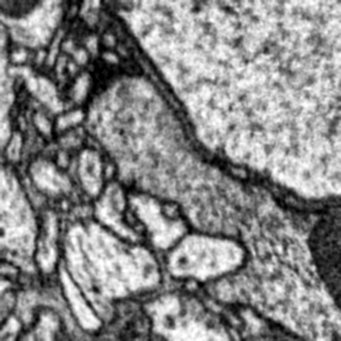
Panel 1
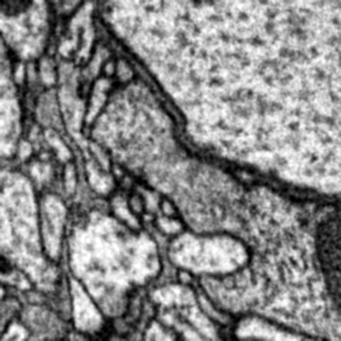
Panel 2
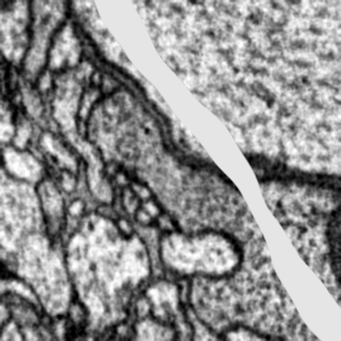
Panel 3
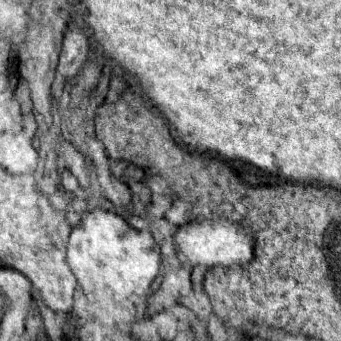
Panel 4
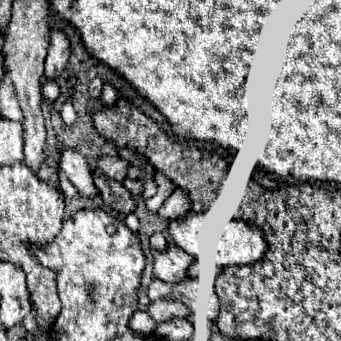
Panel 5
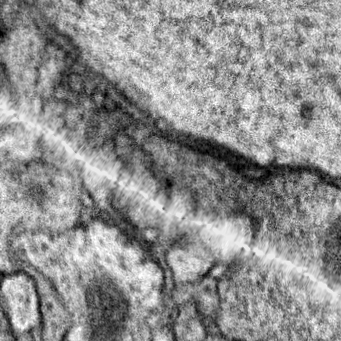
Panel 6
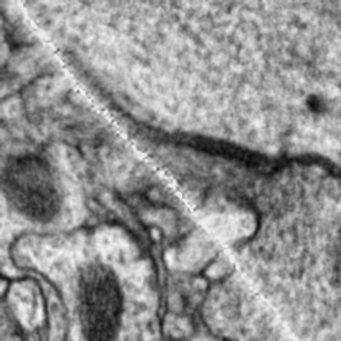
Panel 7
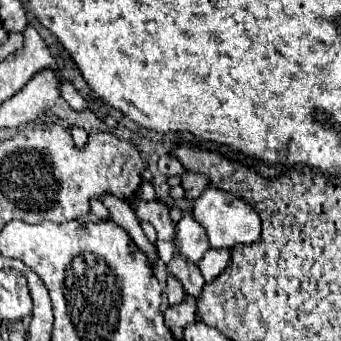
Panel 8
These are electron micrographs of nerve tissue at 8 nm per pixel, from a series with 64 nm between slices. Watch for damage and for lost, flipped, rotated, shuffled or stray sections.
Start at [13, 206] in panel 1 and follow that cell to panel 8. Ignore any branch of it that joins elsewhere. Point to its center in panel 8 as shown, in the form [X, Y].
[39, 177]

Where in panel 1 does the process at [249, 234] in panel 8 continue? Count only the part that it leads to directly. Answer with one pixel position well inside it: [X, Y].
[207, 258]

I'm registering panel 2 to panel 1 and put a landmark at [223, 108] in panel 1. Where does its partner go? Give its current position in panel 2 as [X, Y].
[225, 110]

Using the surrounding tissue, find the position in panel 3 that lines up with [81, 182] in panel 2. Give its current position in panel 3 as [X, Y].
[78, 184]

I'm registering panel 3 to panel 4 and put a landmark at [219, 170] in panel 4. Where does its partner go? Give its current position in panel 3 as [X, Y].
[210, 177]

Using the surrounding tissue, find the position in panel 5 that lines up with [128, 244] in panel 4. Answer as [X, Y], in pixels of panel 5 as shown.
[116, 239]

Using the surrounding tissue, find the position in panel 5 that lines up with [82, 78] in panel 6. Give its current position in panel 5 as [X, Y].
[78, 74]

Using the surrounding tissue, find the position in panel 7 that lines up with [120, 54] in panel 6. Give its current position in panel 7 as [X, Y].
[124, 49]

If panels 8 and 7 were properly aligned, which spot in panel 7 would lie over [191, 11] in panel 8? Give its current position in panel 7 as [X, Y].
[191, 7]

